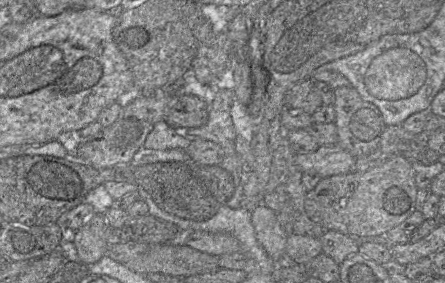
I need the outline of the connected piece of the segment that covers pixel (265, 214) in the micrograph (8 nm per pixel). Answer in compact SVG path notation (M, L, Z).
M261 203L251 210L251 214L256 239L270 258L277 259L285 251L287 234L275 213Z

